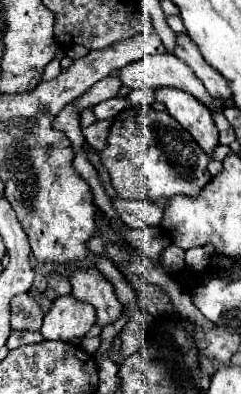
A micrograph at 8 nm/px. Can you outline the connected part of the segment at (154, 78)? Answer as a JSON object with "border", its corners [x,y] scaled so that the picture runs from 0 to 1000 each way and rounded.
{"border":[[[705,135],[631,140],[606,150],[581,150],[573,160],[548,160],[539,170],[515,170],[498,180],[498,206],[539,226],[589,226],[589,221],[747,226],[813,246],[871,282],[913,282],[929,272],[913,251],[888,251],[880,241],[863,241],[863,231],[838,221],[805,180],[755,150]]]}

